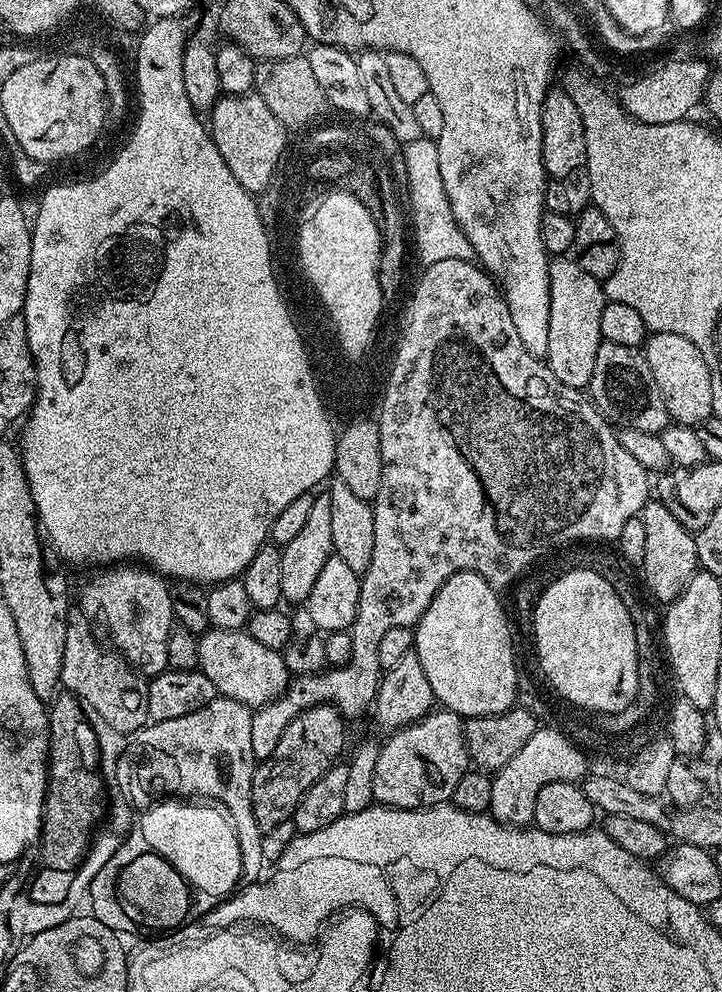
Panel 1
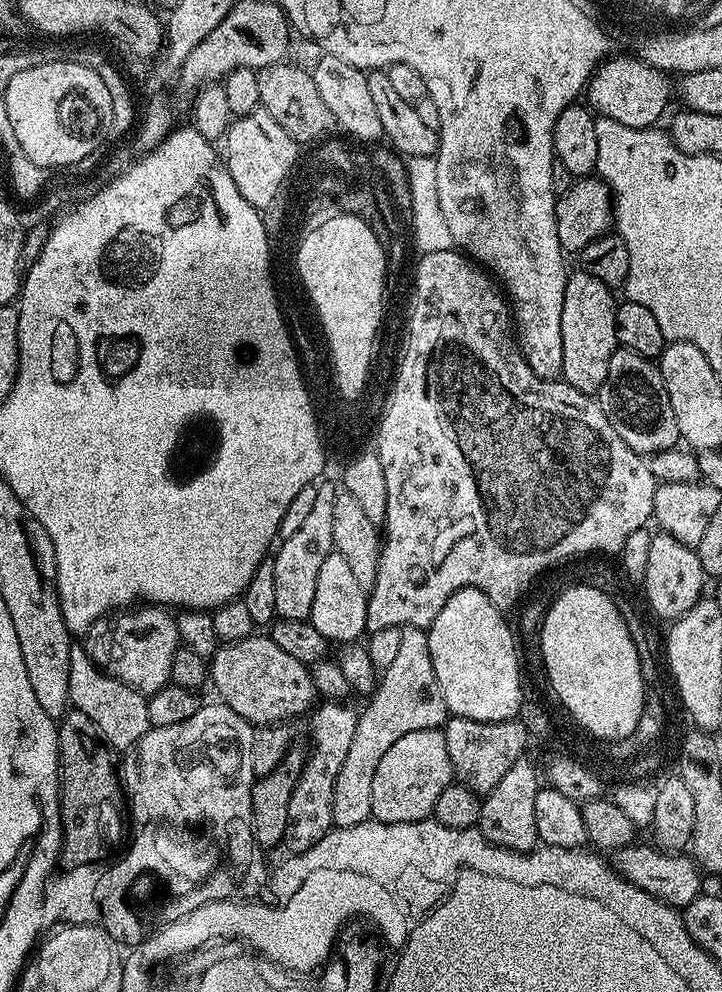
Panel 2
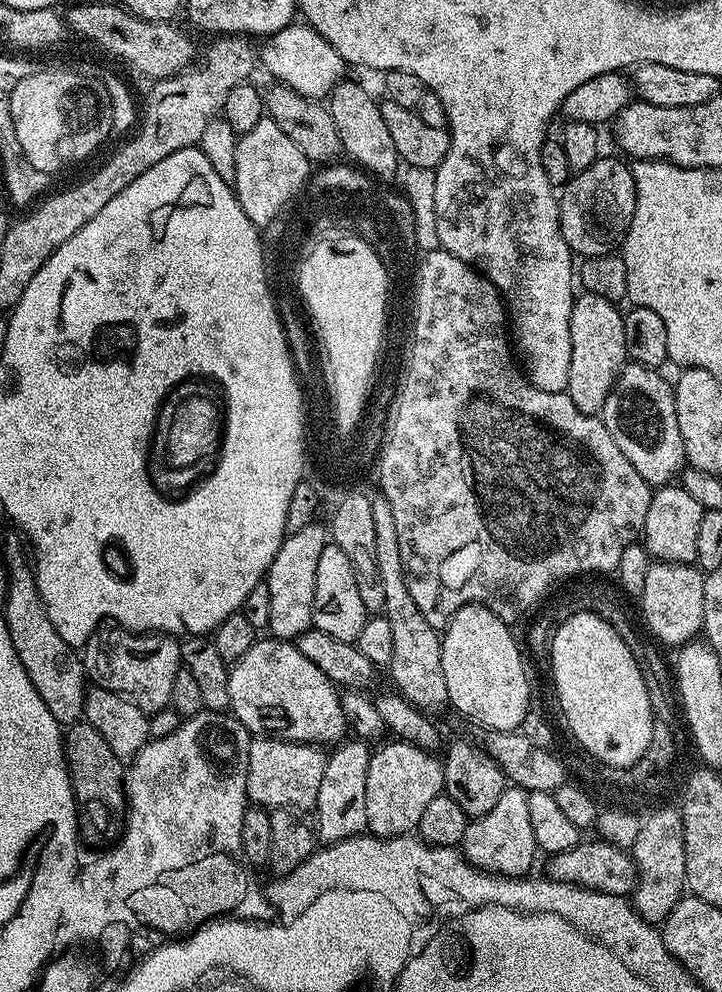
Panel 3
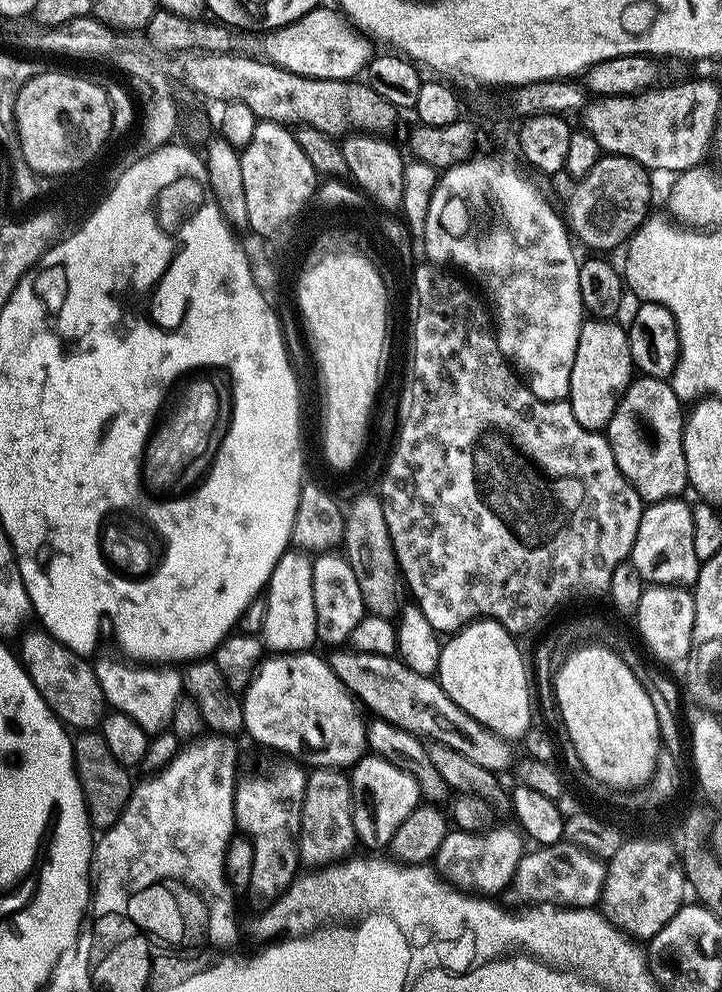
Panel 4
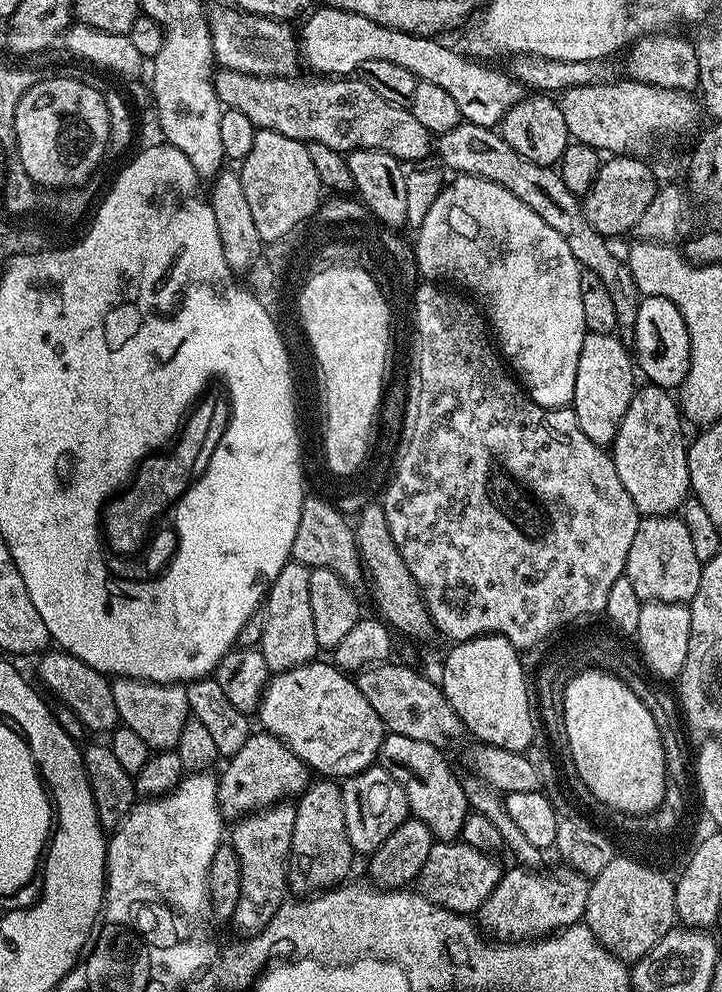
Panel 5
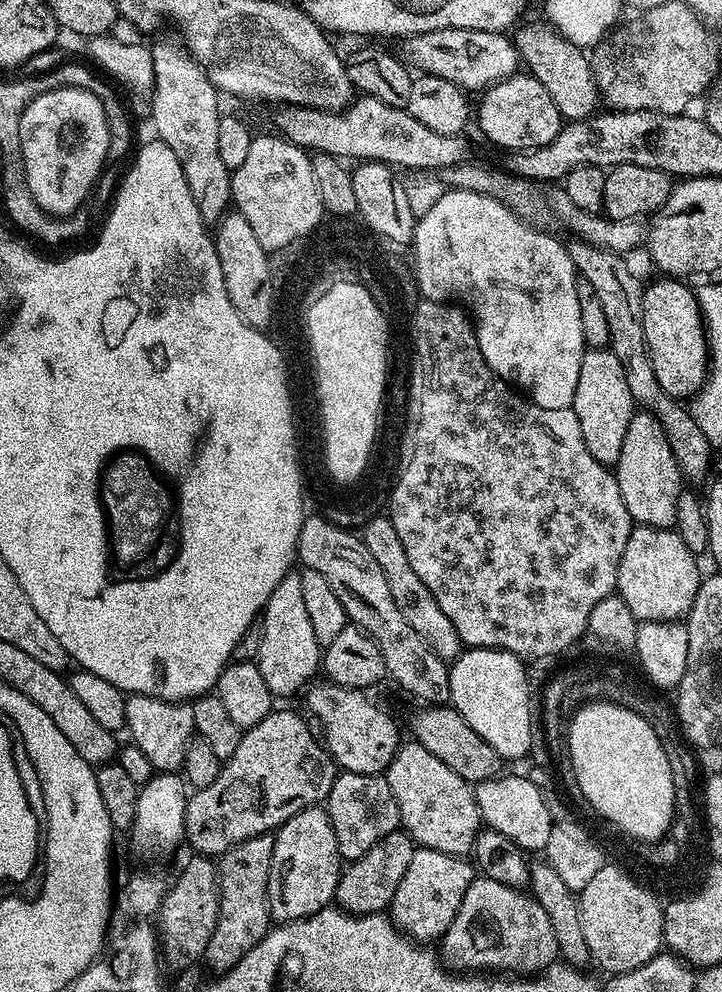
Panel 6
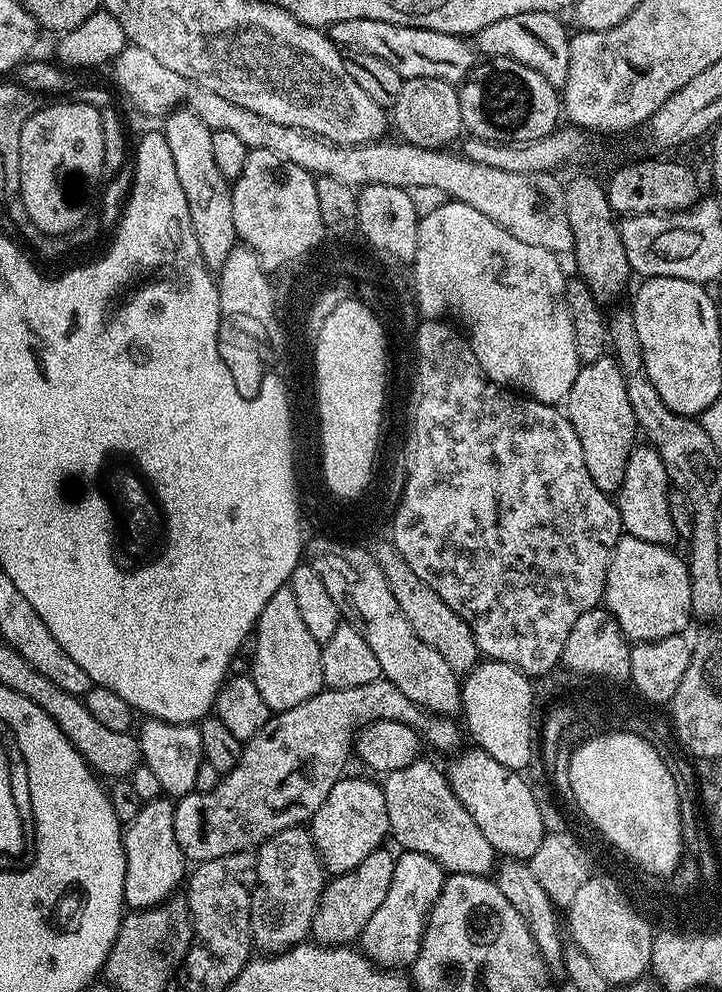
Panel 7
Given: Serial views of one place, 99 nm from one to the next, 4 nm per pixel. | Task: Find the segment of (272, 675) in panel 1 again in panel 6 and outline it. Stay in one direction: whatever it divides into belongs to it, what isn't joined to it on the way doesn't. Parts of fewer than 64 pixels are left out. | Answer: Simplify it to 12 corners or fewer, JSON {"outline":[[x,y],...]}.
{"outline":[[313,683],[302,699],[337,769],[383,773],[399,726],[363,691]]}

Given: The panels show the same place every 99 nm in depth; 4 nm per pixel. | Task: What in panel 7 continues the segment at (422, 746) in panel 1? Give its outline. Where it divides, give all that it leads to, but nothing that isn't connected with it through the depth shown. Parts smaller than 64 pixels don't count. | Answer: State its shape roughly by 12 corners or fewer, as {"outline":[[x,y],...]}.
{"outline":[[345,775],[310,821],[332,876],[389,839],[379,783]]}

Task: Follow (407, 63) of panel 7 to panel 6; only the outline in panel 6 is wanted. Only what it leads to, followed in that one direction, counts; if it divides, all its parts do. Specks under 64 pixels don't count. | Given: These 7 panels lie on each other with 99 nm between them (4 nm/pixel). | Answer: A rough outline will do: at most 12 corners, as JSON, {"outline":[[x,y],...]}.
{"outline":[[447,28],[403,41],[407,63],[466,90],[517,75],[504,32]]}

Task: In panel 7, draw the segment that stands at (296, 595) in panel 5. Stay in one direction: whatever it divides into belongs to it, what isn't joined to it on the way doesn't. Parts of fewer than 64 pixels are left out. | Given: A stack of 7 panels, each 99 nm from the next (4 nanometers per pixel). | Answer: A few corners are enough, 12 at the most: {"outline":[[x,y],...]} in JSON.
{"outline":[[294,590],[266,602],[250,675],[273,713],[325,687]]}

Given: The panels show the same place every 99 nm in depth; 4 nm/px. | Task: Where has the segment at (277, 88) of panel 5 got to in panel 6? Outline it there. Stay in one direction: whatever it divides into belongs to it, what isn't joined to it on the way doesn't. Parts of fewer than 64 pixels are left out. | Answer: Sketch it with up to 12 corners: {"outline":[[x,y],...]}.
{"outline":[[357,95],[339,112],[277,107],[275,131],[312,152],[443,170],[467,135]]}

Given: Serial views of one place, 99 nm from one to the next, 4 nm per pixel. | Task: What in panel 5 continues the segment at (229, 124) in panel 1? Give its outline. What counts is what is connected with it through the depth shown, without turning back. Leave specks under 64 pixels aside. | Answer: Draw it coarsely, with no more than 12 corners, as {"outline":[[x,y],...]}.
{"outline":[[265,128],[238,171],[261,241],[322,203],[308,145]]}

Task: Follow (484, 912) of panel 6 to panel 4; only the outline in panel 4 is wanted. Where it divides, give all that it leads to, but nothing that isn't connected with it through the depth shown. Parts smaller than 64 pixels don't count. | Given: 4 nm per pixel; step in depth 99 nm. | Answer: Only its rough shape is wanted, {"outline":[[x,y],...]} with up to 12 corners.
{"outline":[[576,844],[525,851],[514,889],[533,905],[601,903],[605,861]]}

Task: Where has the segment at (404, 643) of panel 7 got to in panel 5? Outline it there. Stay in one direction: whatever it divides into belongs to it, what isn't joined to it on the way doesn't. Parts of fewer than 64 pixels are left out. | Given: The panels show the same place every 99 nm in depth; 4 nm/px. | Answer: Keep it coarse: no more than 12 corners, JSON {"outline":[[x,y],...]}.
{"outline":[[331,499],[302,509],[291,559],[365,579],[349,517]]}

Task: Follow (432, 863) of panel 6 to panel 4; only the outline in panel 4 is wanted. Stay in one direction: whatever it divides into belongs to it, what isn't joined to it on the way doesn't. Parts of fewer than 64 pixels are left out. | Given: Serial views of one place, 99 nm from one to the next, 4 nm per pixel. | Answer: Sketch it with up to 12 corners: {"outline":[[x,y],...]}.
{"outline":[[519,827],[450,830],[435,867],[456,889],[509,887],[524,857]]}

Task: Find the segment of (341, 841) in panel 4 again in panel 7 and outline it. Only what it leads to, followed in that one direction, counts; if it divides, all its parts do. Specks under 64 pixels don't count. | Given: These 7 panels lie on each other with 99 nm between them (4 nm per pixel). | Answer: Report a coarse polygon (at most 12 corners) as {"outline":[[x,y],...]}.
{"outline":[[304,826],[255,849],[252,942],[309,939],[326,869]]}

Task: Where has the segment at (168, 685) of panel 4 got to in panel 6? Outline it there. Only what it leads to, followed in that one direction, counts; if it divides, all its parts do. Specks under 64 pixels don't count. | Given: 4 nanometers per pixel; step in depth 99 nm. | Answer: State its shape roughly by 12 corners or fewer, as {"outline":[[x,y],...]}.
{"outline":[[129,695],[126,732],[156,772],[179,773],[191,703]]}

